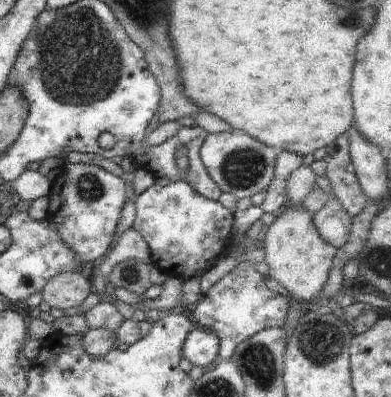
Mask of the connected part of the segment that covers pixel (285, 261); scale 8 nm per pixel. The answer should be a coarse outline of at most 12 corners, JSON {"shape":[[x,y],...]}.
{"shape":[[285,206],[261,246],[301,306],[321,299],[338,250],[304,206]]}

